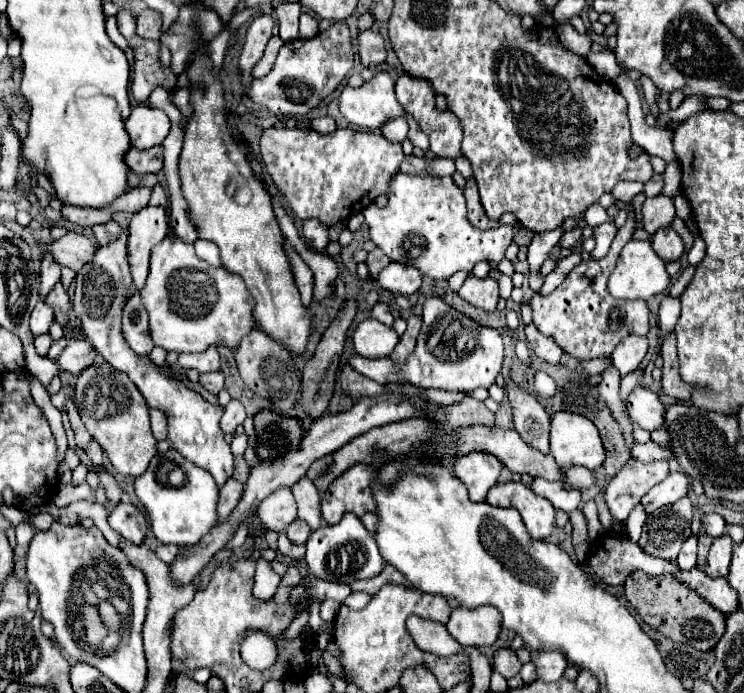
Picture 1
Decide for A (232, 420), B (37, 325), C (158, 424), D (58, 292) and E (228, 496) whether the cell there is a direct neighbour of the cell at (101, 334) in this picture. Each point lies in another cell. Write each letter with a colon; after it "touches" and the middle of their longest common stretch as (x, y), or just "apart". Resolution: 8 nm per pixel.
A: touches (220, 421)
B: apart
C: touches (164, 418)
D: touches (70, 303)
E: touches (225, 481)

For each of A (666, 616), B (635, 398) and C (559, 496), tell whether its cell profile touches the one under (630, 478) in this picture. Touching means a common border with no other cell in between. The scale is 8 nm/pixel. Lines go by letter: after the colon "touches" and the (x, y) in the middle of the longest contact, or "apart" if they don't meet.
A: apart
B: apart
C: apart

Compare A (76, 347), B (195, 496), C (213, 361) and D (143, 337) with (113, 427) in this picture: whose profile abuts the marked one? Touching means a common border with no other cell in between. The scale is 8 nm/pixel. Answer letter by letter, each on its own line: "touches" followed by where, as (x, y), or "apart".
A: touches (87, 366)
B: touches (146, 469)
C: apart
D: apart

